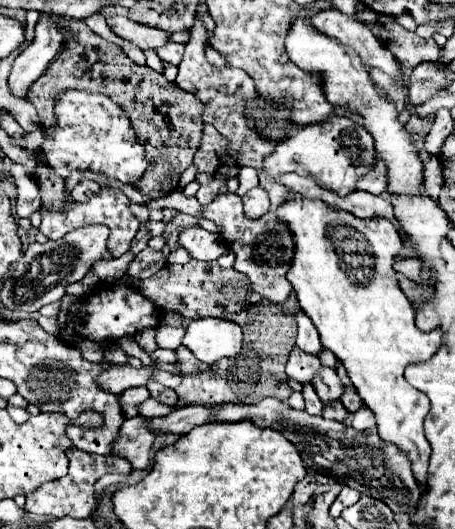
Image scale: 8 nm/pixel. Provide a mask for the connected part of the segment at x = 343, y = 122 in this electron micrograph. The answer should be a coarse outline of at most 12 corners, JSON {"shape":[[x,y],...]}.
{"shape":[[348,116],[300,128],[266,156],[346,196],[374,168],[374,140]]}

